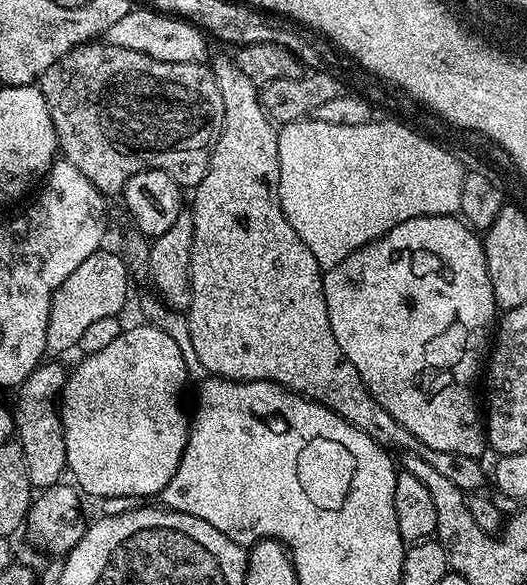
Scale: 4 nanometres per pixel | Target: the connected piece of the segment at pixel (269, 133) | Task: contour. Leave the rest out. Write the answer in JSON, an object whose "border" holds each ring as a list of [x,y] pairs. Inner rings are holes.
{"border":[[[227,57],[227,59],[217,60],[216,63],[213,63],[213,70],[217,81],[217,90],[221,92],[221,101],[225,109],[223,131],[219,134],[219,140],[211,154],[209,169],[202,181],[194,187],[192,195],[195,196],[192,199],[190,196],[189,199],[189,213],[193,217],[193,249],[191,250],[191,304],[187,307],[185,314],[189,325],[189,337],[193,337],[193,349],[197,352],[201,365],[205,365],[208,376],[211,377],[269,381],[270,383],[280,383],[283,387],[290,388],[291,391],[298,391],[308,399],[328,407],[330,411],[335,411],[347,423],[361,429],[361,433],[373,437],[373,441],[377,441],[382,447],[388,449],[396,447],[396,452],[399,453],[415,451],[426,463],[433,465],[433,469],[437,473],[443,474],[448,481],[453,481],[453,485],[457,485],[457,489],[461,489],[465,493],[480,490],[486,479],[488,482],[489,475],[488,472],[487,475],[483,472],[483,467],[479,464],[480,460],[476,456],[434,451],[421,441],[417,441],[417,437],[413,437],[413,433],[409,433],[409,429],[405,429],[405,425],[393,421],[390,413],[375,400],[370,388],[361,377],[361,373],[357,373],[357,369],[353,369],[353,361],[349,361],[345,357],[345,353],[341,353],[341,345],[337,345],[337,337],[333,337],[333,325],[329,325],[329,313],[323,292],[324,272],[319,266],[317,257],[313,257],[313,253],[309,253],[309,245],[305,245],[305,241],[301,241],[301,237],[297,237],[297,229],[293,229],[293,225],[289,225],[289,221],[281,209],[281,201],[279,200],[279,132],[276,124],[267,116],[267,111],[261,105],[260,88],[249,77],[245,77],[245,73],[241,73],[234,58]]]}

